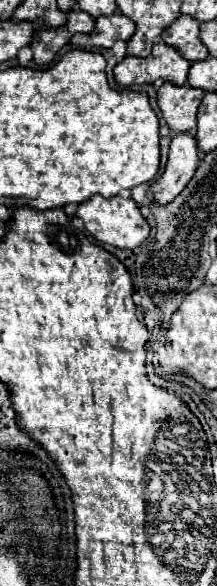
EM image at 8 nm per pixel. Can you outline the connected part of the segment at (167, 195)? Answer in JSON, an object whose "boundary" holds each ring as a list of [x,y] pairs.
{"boundary":[[[190,132],[174,134],[174,138],[170,142],[166,170],[150,190],[152,198],[160,204],[172,202],[184,190],[184,186],[190,182],[198,164],[200,164],[200,156],[198,156],[194,134],[190,134]]]}

